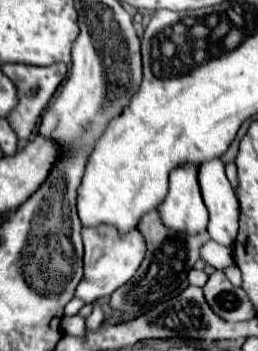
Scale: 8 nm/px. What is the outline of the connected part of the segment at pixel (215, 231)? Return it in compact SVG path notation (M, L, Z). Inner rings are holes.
M220 158L208 160L198 168L198 184L204 204L210 212L208 234L214 242L230 246L238 232L238 198L224 174L224 162Z

